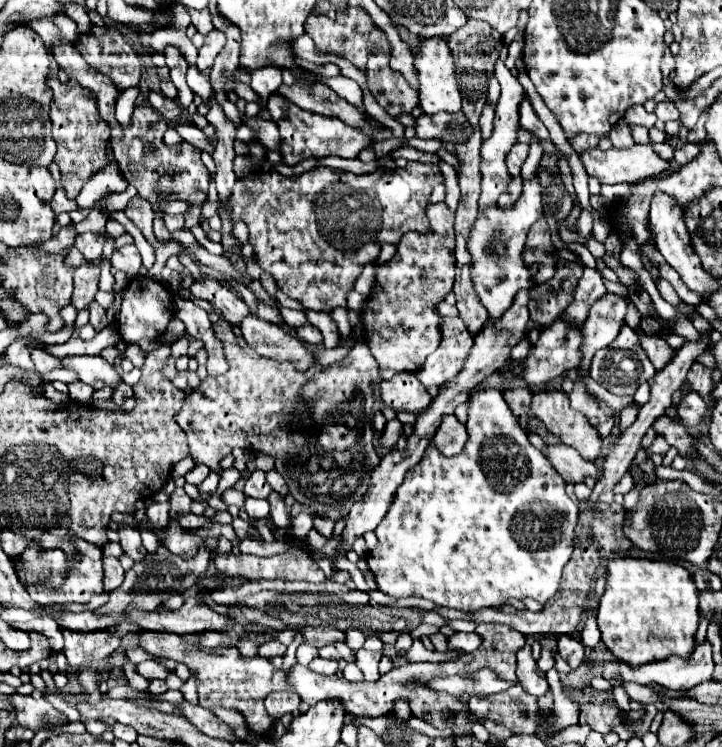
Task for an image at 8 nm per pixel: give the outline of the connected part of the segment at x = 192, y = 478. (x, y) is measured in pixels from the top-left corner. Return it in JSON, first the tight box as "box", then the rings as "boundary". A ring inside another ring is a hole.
{"box":[186,465,210,485],"boundary":[[[196,465],[188,475],[186,475],[186,483],[192,483],[192,485],[200,485],[206,477],[208,477],[210,469],[206,465]]]}

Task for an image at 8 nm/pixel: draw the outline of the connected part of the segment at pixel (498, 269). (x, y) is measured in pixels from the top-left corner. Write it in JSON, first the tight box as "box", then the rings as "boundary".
{"box":[466,153,560,321],"boundary":[[[544,153],[542,155],[538,169],[534,171],[534,179],[524,181],[522,195],[518,197],[518,201],[512,207],[502,209],[498,205],[492,205],[490,209],[484,209],[482,215],[476,217],[474,229],[470,229],[470,241],[468,241],[466,249],[470,253],[472,285],[474,285],[474,291],[480,299],[480,303],[488,311],[488,319],[492,319],[492,321],[500,319],[502,313],[506,309],[510,309],[514,295],[520,289],[532,289],[538,285],[536,279],[532,277],[532,273],[528,271],[522,253],[526,247],[528,229],[542,217],[542,201],[540,201],[542,199],[542,187],[538,183],[540,171],[546,171],[548,175],[560,175],[558,153]]]}

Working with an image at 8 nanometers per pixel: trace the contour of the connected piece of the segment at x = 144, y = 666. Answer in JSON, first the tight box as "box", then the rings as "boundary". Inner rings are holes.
{"box":[134,659,168,679],"boundary":[[[152,659],[136,665],[134,671],[140,673],[142,677],[146,677],[146,679],[166,679],[166,675],[168,675],[168,671],[166,671],[164,667],[160,667],[160,665],[158,665],[156,661],[152,661]]]}

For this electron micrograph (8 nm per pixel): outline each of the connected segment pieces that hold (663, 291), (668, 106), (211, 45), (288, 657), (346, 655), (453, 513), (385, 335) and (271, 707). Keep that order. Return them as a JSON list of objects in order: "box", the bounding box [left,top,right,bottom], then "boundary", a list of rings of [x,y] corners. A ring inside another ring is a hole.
[{"box":[656,278,684,307],"boundary":[[[660,278],[656,286],[660,295],[674,307],[684,304],[678,297],[676,291],[674,291],[674,288],[665,279]]]},{"box":[656,101,678,121],"boundary":[[[664,101],[664,103],[658,103],[658,107],[656,107],[656,117],[660,119],[660,121],[670,121],[670,119],[678,119],[678,109],[674,107],[674,103],[672,101]]]},{"box":[196,29,226,73],"boundary":[[[214,29],[212,33],[208,33],[206,41],[204,41],[204,45],[202,45],[200,53],[198,53],[198,63],[196,63],[198,71],[202,71],[202,73],[210,71],[212,65],[214,65],[216,55],[222,51],[224,45],[226,45],[226,35],[222,31]]]},{"box":[282,635,304,671],"boundary":[[[296,635],[296,639],[288,645],[288,651],[284,655],[284,663],[282,663],[282,671],[290,671],[296,665],[296,649],[304,643],[302,635]]]},{"box":[320,643,354,661],"boundary":[[[330,643],[330,645],[322,647],[320,649],[320,657],[324,657],[324,659],[336,659],[336,661],[340,661],[340,659],[354,661],[354,653],[352,653],[352,649],[346,643]]]},{"box":[366,385,578,613],"boundary":[[[480,385],[478,391],[472,393],[470,405],[468,405],[468,425],[466,425],[468,441],[466,441],[466,447],[464,447],[462,455],[444,456],[437,449],[434,449],[434,445],[430,443],[424,457],[422,457],[422,461],[406,473],[404,483],[398,487],[398,493],[394,495],[394,501],[388,509],[386,517],[380,521],[380,525],[374,531],[376,537],[378,537],[378,545],[366,555],[368,567],[374,573],[374,579],[378,583],[378,591],[382,591],[384,595],[390,595],[390,597],[396,597],[396,599],[416,595],[416,597],[424,597],[424,599],[440,605],[440,607],[452,607],[452,609],[462,609],[462,611],[472,611],[474,613],[482,607],[502,607],[512,599],[524,601],[526,597],[536,599],[540,603],[546,603],[558,591],[562,569],[572,557],[578,505],[566,495],[562,477],[552,469],[552,465],[544,457],[544,453],[530,445],[530,441],[526,437],[526,431],[520,427],[518,419],[510,413],[510,407],[506,405],[506,399],[502,397],[504,391],[506,391],[504,387]]]},{"box":[360,203,456,379],"boundary":[[[436,203],[426,207],[426,217],[432,227],[430,233],[404,233],[402,241],[398,241],[396,255],[388,263],[382,263],[376,269],[376,291],[380,293],[376,293],[376,297],[370,297],[366,301],[360,315],[364,325],[364,339],[378,361],[381,379],[391,379],[392,375],[400,371],[418,371],[424,365],[426,357],[438,347],[438,341],[442,337],[438,333],[438,321],[442,321],[442,315],[438,313],[436,305],[444,301],[444,297],[452,291],[452,285],[454,285],[454,269],[456,269],[454,213],[448,209],[446,203]],[[378,321],[386,325],[378,329]]]},{"box":[266,689,300,721],"boundary":[[[282,689],[278,693],[272,693],[266,697],[266,709],[268,713],[278,721],[282,715],[292,713],[300,705],[300,695],[294,689]]]}]

